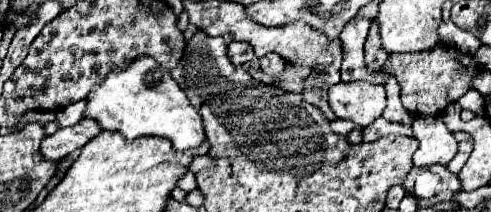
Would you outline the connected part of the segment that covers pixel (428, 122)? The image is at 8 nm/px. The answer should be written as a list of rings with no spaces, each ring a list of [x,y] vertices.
[[[440,114],[418,116],[412,124],[414,138],[420,142],[414,164],[428,166],[428,164],[442,164],[446,166],[458,151],[458,140],[454,134],[444,126]]]

